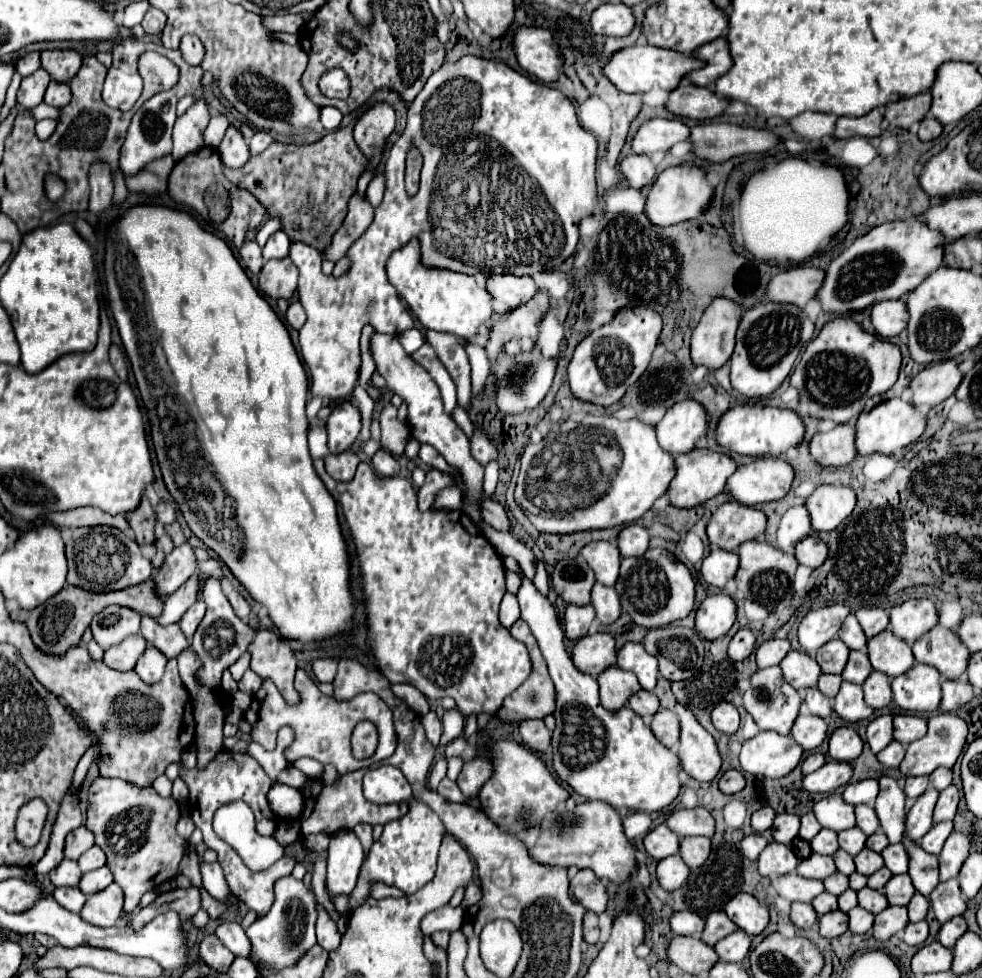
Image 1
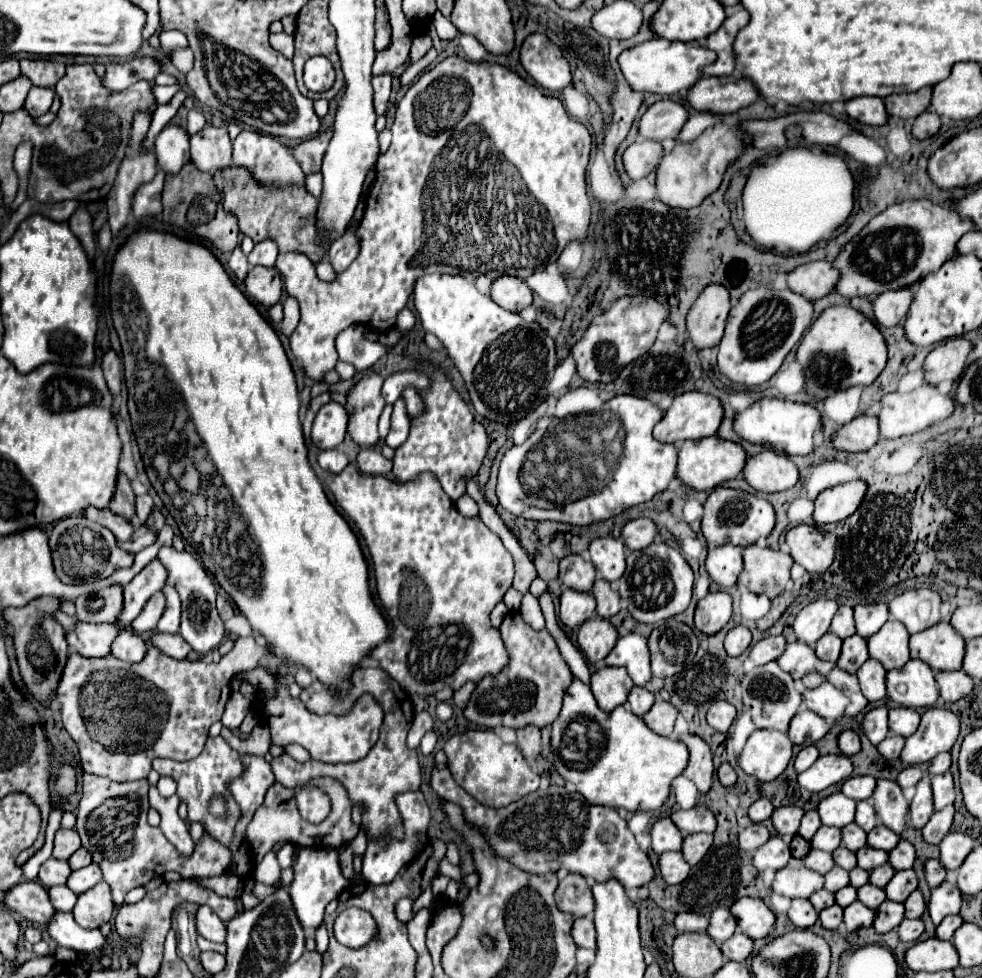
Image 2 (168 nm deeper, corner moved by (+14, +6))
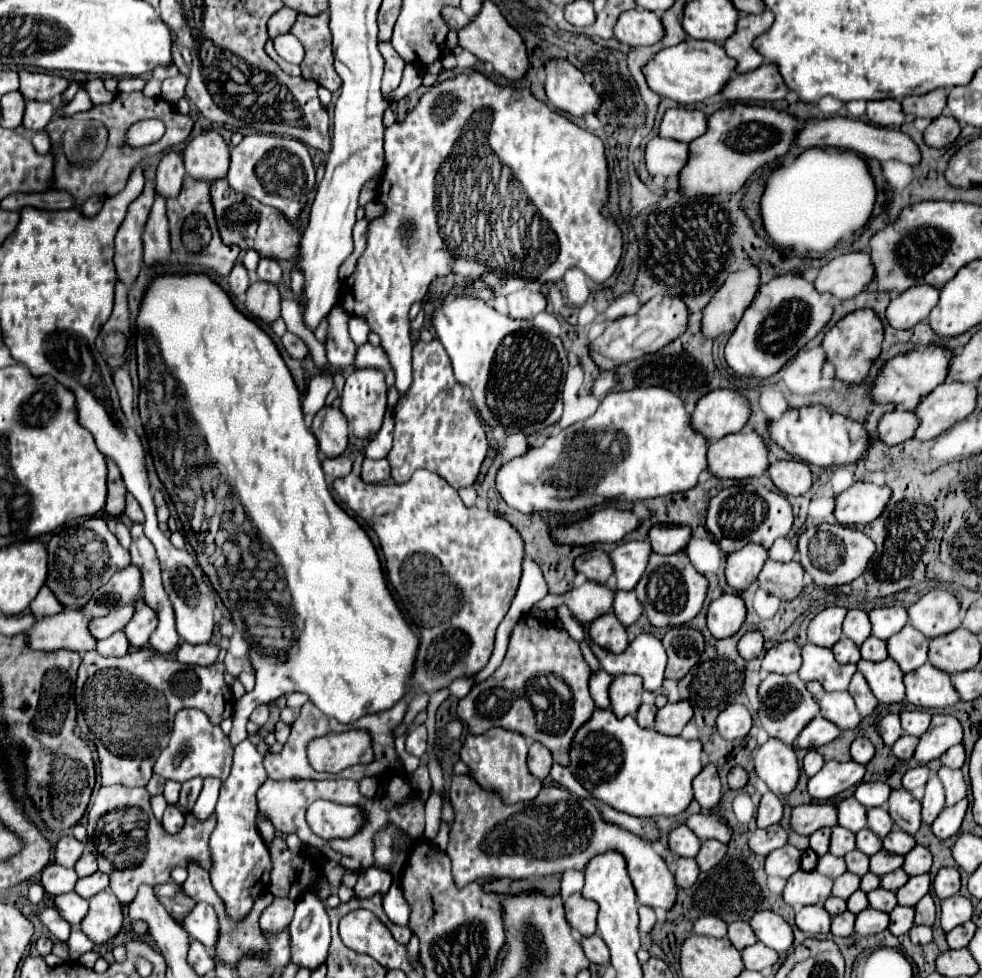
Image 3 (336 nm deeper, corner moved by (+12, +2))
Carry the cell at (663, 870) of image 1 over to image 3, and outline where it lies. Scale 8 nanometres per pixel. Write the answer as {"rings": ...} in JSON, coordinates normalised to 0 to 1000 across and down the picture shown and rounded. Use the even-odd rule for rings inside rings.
{"rings":[[[690,877],[688,879],[688,892],[686,892],[686,898],[688,898],[688,906],[690,908],[703,908],[709,898],[711,898],[711,883],[707,877]]]}

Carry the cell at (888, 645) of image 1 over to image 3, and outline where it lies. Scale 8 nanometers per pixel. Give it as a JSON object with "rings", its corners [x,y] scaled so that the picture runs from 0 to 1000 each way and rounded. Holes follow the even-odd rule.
{"rings":[[[923,638],[914,648],[902,654],[904,671],[910,677],[914,677],[919,687],[937,683],[945,675],[943,663],[945,663],[945,652],[939,650],[939,646],[935,646],[927,638]]]}

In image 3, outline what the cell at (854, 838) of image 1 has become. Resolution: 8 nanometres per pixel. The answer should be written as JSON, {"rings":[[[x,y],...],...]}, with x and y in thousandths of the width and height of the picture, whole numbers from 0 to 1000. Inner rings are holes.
{"rings":[[[880,847],[880,849],[876,849],[872,853],[872,867],[876,871],[880,871],[882,875],[888,875],[894,869],[898,869],[898,859],[894,855],[890,855],[890,851],[886,851],[884,847]]]}

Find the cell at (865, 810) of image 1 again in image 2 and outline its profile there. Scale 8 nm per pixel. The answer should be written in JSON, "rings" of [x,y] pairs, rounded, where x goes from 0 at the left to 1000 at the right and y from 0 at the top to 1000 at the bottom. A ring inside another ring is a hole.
{"rings":[[[886,818],[874,820],[874,826],[872,826],[872,843],[874,843],[878,849],[882,849],[882,851],[886,851],[888,847],[892,847],[894,836],[892,836],[892,830],[890,830]]]}

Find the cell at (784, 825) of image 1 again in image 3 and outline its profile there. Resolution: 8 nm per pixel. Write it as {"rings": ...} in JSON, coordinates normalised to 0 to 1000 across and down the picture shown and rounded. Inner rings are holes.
{"rings":[[[821,822],[807,826],[804,845],[815,855],[825,855],[837,845],[851,845],[849,824],[845,822]]]}

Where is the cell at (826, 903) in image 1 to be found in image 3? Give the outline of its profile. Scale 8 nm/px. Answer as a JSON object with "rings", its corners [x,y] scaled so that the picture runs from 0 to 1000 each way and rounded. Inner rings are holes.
{"rings":[[[845,916],[845,918],[841,918],[839,928],[841,928],[841,933],[843,933],[845,937],[851,937],[851,935],[855,935],[855,933],[859,933],[859,930],[862,930],[862,922],[859,922],[857,918]]]}

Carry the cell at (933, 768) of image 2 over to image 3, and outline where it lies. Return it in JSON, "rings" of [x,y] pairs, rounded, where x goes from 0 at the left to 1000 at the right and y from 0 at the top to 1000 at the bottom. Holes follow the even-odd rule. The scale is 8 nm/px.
{"rings":[[[974,761],[971,765],[967,765],[963,771],[959,771],[957,779],[959,783],[965,783],[965,785],[980,785],[984,777],[984,771],[982,771],[982,763],[980,761]]]}

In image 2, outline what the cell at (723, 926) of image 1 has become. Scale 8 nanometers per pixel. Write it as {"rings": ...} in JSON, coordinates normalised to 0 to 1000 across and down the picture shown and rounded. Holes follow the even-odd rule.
{"rings":[[[731,928],[725,933],[723,937],[723,947],[721,947],[721,955],[735,965],[737,961],[741,961],[747,953],[749,953],[749,939],[743,935],[741,928]]]}

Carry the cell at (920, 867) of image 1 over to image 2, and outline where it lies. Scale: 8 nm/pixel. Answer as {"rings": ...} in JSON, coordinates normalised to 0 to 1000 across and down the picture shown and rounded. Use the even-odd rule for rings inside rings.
{"rings":[[[955,879],[943,881],[943,900],[945,900],[947,908],[955,908],[963,900],[963,890]]]}

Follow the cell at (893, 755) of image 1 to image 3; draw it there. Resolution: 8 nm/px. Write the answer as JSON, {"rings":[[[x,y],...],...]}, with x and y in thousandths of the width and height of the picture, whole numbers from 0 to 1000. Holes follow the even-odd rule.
{"rings":[[[919,751],[919,753],[912,757],[912,761],[908,761],[908,771],[910,771],[912,775],[916,775],[916,777],[927,777],[929,771],[931,771],[933,761],[935,761],[935,755]]]}

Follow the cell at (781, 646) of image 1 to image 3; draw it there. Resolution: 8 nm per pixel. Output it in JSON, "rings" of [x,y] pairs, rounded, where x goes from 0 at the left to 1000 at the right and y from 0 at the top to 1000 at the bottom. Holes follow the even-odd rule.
{"rings":[[[807,654],[802,656],[794,656],[790,661],[786,661],[784,665],[780,665],[778,673],[776,673],[776,691],[780,691],[782,687],[790,687],[790,689],[804,689],[811,687],[817,679],[815,673],[815,661]]]}

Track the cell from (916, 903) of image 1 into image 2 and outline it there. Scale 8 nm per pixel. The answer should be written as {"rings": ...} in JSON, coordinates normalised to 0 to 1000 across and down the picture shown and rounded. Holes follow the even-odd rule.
{"rings":[[[937,910],[929,912],[929,914],[925,916],[925,920],[921,922],[921,926],[923,926],[923,939],[937,939],[937,937],[941,935],[941,930],[943,930],[939,912],[937,912]]]}

